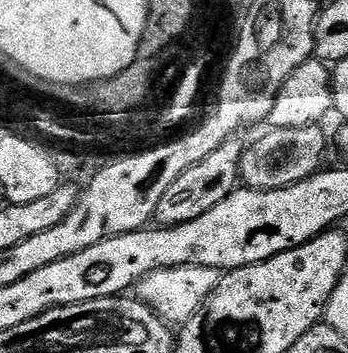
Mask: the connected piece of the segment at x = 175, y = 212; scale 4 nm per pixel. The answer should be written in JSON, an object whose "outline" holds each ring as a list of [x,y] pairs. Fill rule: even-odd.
{"outline":[[[228,141],[221,142],[206,157],[191,163],[181,175],[166,189],[158,203],[155,218],[161,226],[176,227],[196,220],[202,213],[214,209],[231,191],[235,191],[240,179],[241,148],[231,147]]]}

